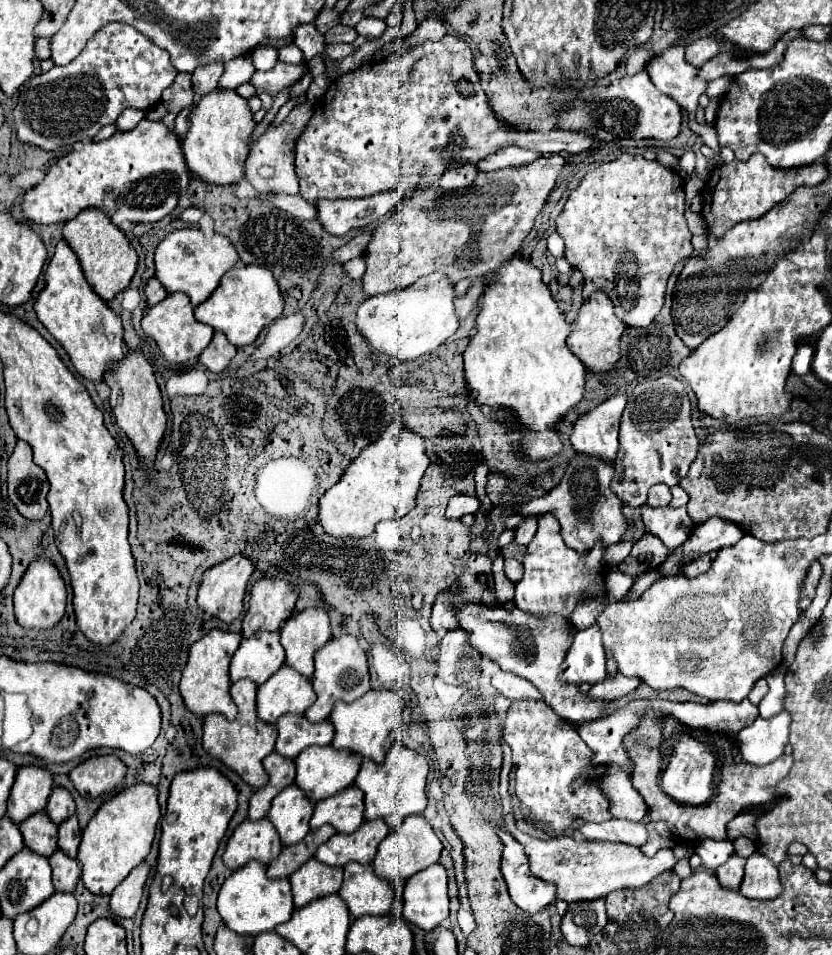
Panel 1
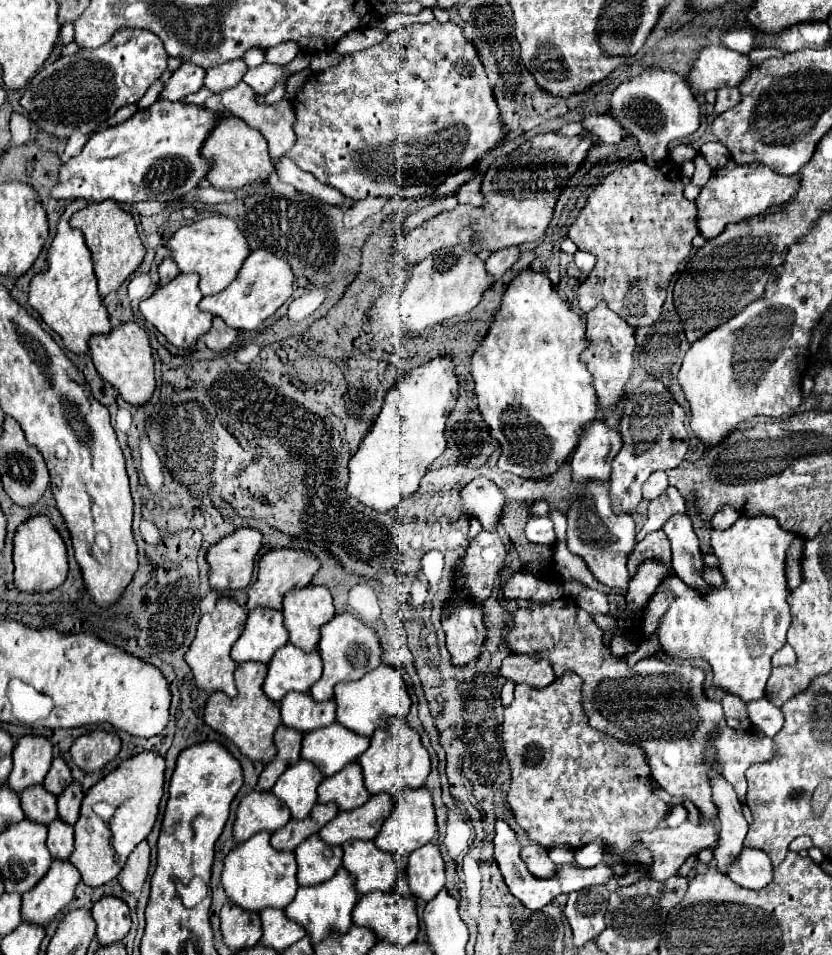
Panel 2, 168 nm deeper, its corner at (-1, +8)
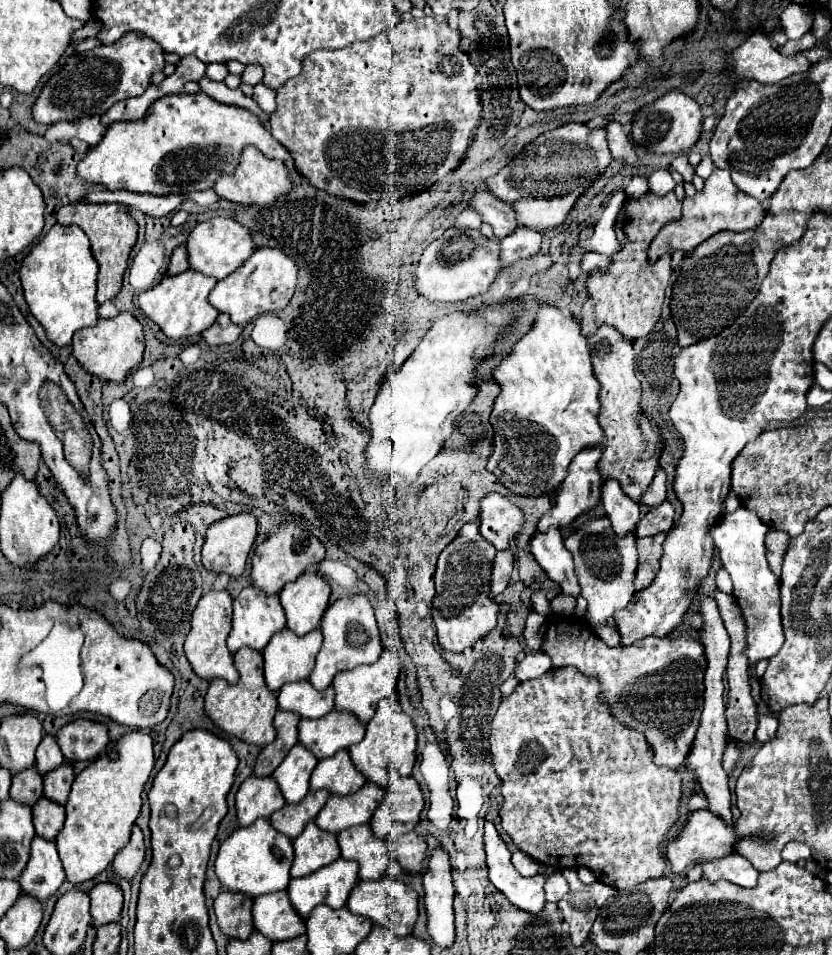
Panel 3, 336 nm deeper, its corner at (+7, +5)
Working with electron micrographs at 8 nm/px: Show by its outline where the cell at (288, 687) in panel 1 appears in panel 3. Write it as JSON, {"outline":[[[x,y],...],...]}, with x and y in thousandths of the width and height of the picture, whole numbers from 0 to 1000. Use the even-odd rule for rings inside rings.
{"outline":[[[339,660],[317,679],[317,710],[325,725],[334,725],[346,714],[370,712],[380,685],[387,674],[385,660],[375,660],[365,668],[356,668],[349,660]]]}

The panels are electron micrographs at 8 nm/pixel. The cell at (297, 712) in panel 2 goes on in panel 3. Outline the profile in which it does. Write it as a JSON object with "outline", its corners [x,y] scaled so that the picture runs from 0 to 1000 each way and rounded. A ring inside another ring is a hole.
{"outline":[[[351,714],[334,725],[334,739],[341,746],[353,746],[361,752],[380,754],[401,743],[401,723],[377,723],[373,714]]]}

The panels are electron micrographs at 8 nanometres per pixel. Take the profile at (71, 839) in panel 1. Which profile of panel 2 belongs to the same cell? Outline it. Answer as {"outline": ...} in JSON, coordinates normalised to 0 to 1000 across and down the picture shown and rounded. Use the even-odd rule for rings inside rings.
{"outline":[[[84,820],[72,832],[70,832],[70,853],[75,860],[89,864],[96,853],[96,841],[101,835],[101,826],[96,820]]]}

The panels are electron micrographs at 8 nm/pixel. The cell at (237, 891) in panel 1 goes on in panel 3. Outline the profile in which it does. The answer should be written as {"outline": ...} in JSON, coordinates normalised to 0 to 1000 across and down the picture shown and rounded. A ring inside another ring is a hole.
{"outline":[[[313,857],[296,867],[284,867],[267,884],[260,898],[260,917],[272,934],[291,934],[300,940],[337,934],[346,930],[349,907],[353,903],[351,880],[325,865],[325,859]]]}

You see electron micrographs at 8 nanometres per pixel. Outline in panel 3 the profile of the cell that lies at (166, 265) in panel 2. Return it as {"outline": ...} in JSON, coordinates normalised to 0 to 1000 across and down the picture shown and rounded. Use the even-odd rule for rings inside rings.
{"outline":[[[214,258],[209,264],[207,264],[207,268],[204,268],[204,276],[202,276],[202,283],[200,283],[200,287],[216,287],[216,285],[221,285],[226,281],[226,274],[224,274],[224,260],[221,258]]]}

